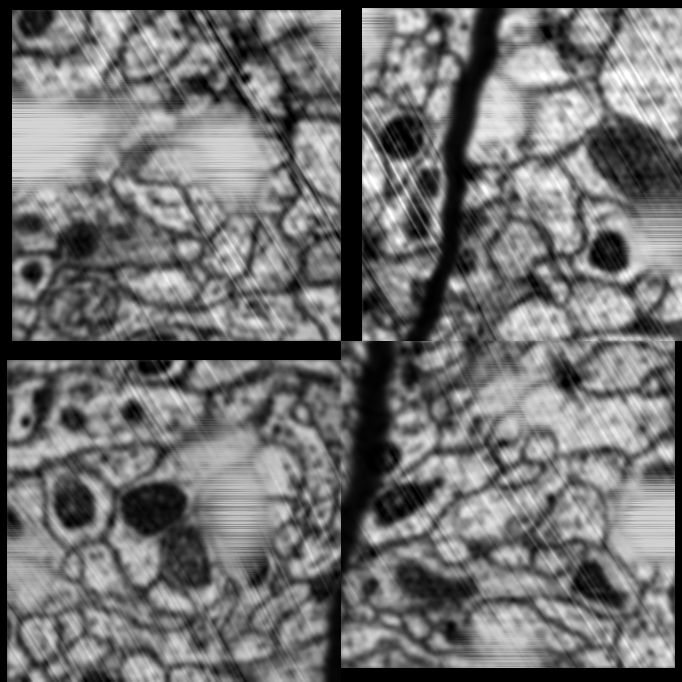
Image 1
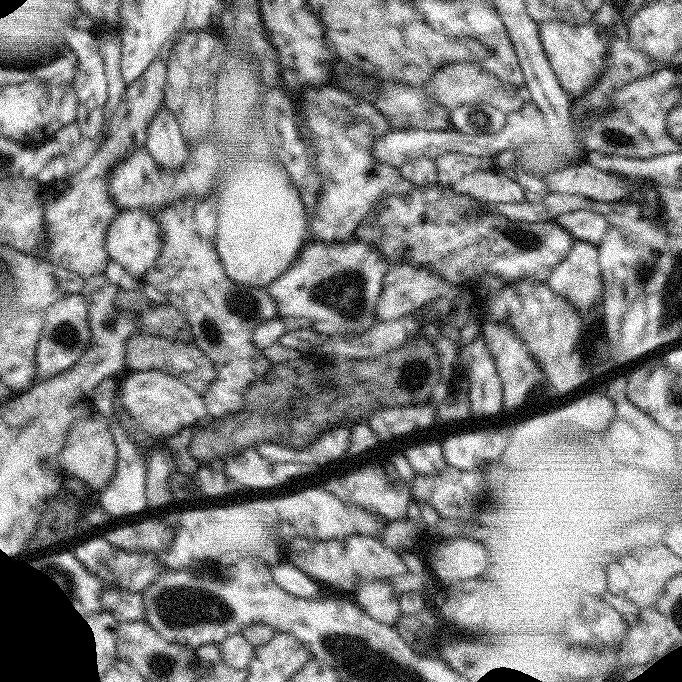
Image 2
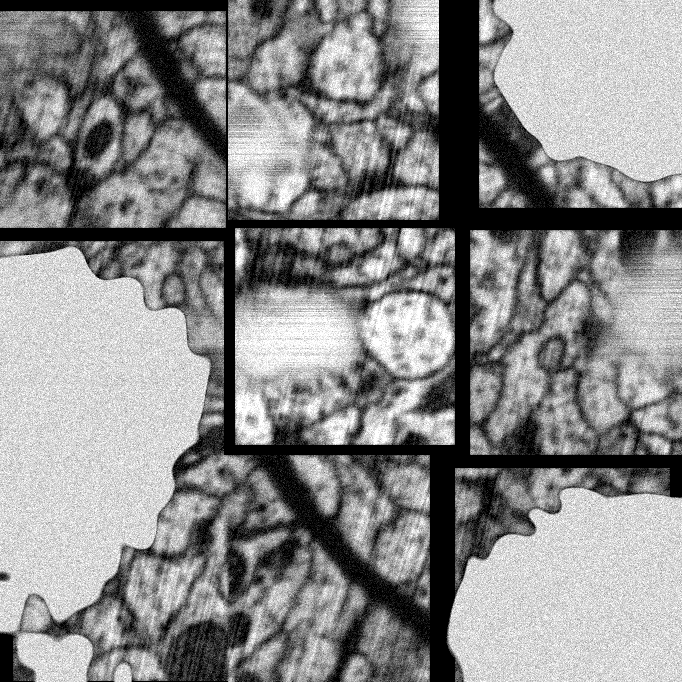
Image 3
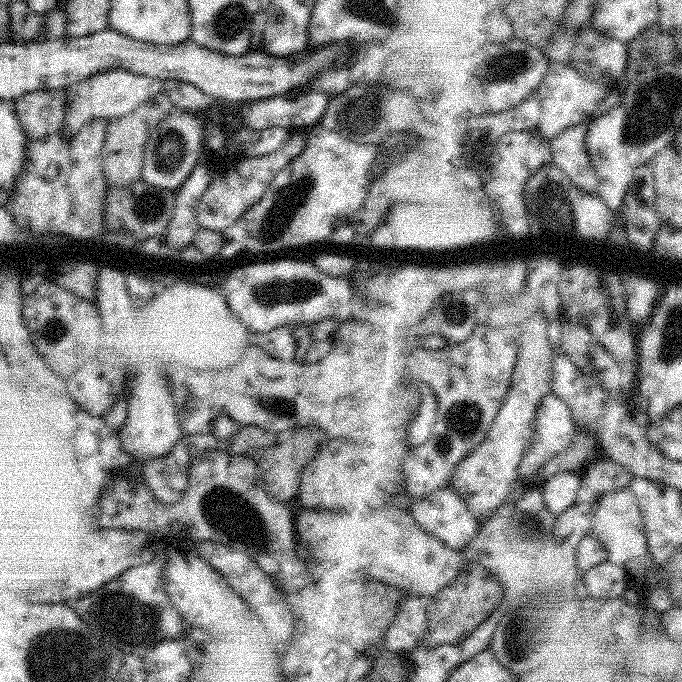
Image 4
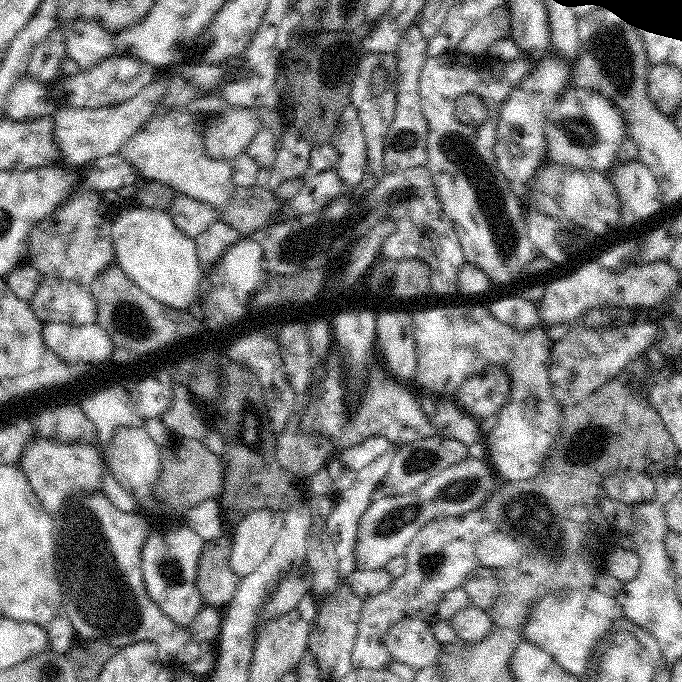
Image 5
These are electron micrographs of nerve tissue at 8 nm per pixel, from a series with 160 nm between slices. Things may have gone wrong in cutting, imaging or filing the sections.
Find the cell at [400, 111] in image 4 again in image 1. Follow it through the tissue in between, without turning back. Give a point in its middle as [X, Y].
[219, 366]

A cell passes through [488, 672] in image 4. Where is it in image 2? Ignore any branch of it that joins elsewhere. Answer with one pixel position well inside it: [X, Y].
[112, 567]

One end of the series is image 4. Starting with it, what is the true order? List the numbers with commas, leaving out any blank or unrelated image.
4, 2, 3, 1, 5

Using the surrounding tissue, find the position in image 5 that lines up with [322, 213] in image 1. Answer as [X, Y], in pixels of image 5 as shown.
[227, 285]

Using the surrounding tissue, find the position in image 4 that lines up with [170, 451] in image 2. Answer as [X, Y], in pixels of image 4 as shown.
[383, 536]

